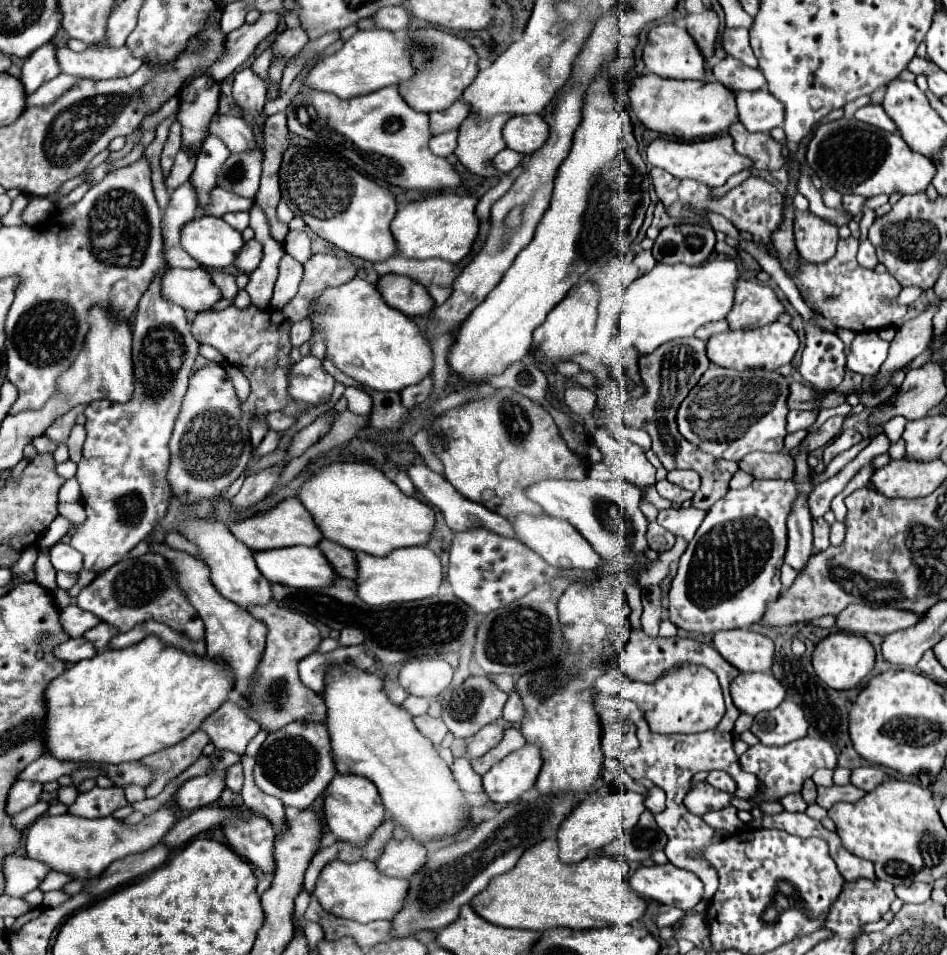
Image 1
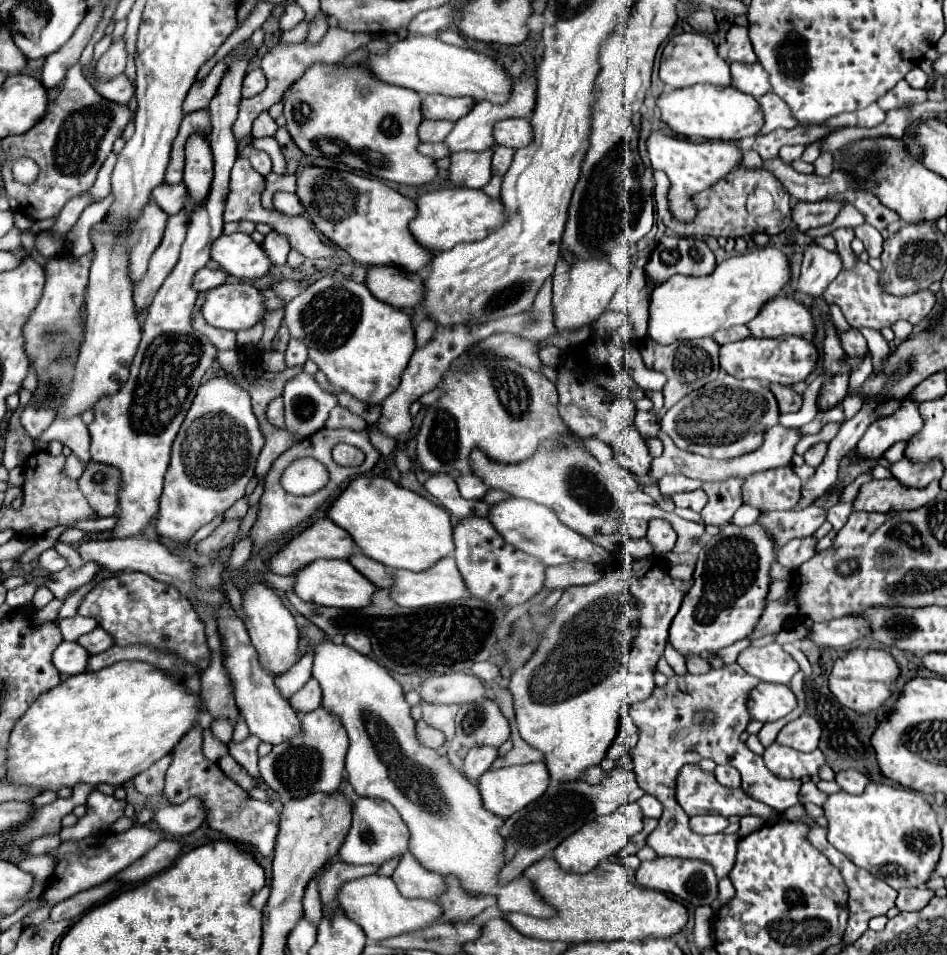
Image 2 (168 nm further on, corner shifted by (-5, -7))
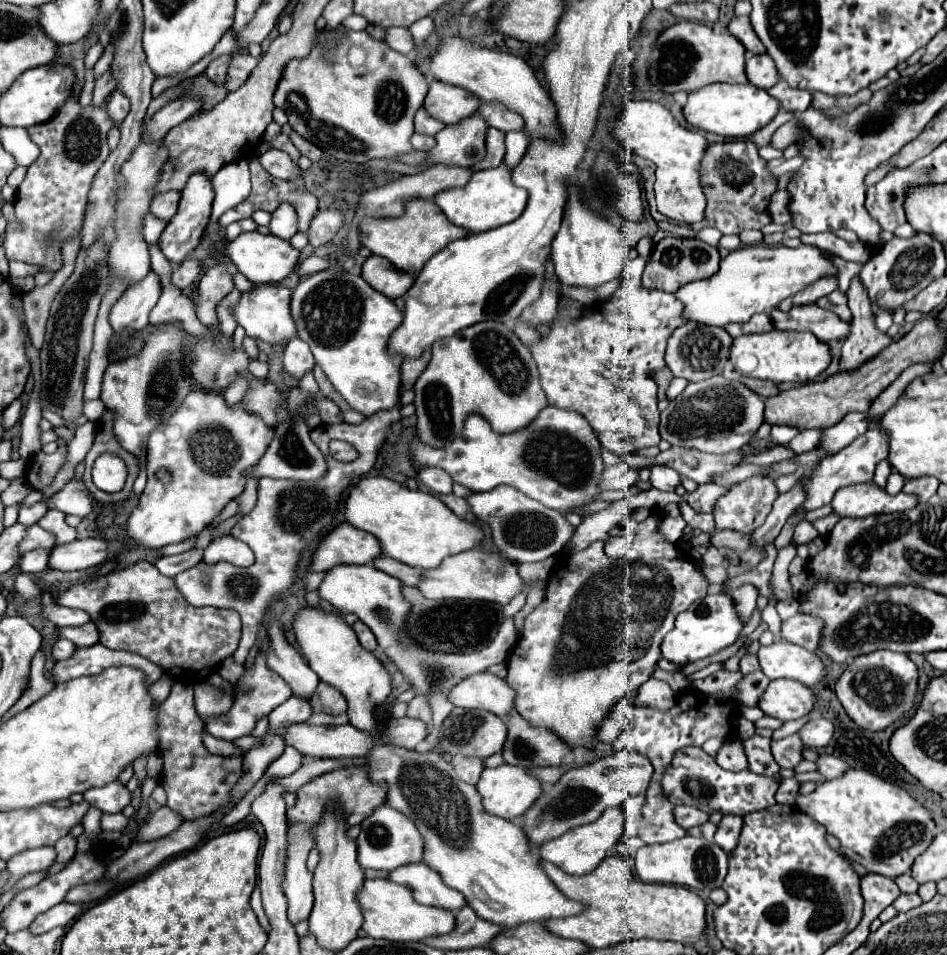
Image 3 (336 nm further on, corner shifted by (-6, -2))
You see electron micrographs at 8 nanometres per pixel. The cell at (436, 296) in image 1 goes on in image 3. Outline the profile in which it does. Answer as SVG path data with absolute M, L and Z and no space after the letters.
M427 349L419 359L405 359L401 365L401 387L403 389L413 389L417 377L423 373L431 357L431 351Z

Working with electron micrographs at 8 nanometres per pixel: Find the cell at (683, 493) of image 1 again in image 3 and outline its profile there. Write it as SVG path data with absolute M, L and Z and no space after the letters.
M705 483L705 485L699 485L695 493L687 493L687 503L695 511L711 513L713 505L717 503L717 497L721 497L721 495L725 495L725 487L713 485L713 483Z

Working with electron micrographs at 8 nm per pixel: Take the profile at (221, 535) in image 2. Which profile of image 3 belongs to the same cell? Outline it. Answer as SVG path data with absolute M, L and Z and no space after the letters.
M185 551L181 555L173 555L173 557L159 557L155 567L165 575L165 577L175 577L181 571L187 571L191 567L195 567L197 563L201 563L203 559L203 551Z

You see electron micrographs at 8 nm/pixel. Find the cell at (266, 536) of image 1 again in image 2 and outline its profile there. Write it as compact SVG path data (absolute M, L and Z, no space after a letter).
M320 518L314 524L310 524L308 528L304 528L302 532L298 532L292 540L288 540L288 544L284 548L280 548L266 564L268 564L270 572L290 576L292 572L304 568L312 560L318 560L318 558L348 558L354 552L356 552L356 546L354 546L350 534L346 530L338 528L336 524L332 524L328 518Z

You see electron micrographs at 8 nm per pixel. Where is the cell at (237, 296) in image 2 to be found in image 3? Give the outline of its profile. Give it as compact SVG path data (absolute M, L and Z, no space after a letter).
M259 285L257 289L243 293L239 305L235 307L237 323L247 331L249 337L261 339L273 347L289 343L293 337L297 337L297 327L291 317L291 295L293 291L281 285Z

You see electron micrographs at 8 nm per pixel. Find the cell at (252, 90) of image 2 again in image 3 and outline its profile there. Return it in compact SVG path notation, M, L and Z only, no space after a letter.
M235 53L233 61L229 63L229 73L225 79L225 89L227 91L237 91L257 65L257 59L251 57L249 53Z

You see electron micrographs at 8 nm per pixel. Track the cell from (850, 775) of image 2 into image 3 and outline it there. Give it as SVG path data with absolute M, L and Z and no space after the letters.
M821 753L815 765L817 765L817 773L821 773L825 779L835 779L845 769L849 769L849 765L845 765L845 761L841 761L839 757L833 757L829 753Z

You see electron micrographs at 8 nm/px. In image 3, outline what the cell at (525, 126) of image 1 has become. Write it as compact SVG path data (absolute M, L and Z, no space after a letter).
M483 101L479 115L485 119L485 123L489 127L495 127L495 129L501 129L501 131L523 129L523 119L517 113L505 109L505 105L501 105L497 101L491 101L491 103Z

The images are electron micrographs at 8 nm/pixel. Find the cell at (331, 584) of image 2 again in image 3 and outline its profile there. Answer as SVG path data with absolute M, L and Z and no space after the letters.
M337 565L335 569L329 569L327 577L323 579L319 587L321 599L329 601L335 609L355 613L375 635L377 643L385 649L387 657L397 665L397 669L403 673L405 681L413 687L417 695L427 697L427 703L433 711L433 721L437 725L437 731L445 717L451 713L453 703L449 703L449 693L453 685L463 681L469 675L487 671L487 667L495 663L507 661L515 641L515 625L513 619L505 619L499 627L497 637L481 651L473 653L429 653L429 649L417 645L417 641L411 639L409 631L405 629L405 617L409 617L409 601L405 601L401 593L401 581L395 577L389 577L387 573L375 569L373 565Z

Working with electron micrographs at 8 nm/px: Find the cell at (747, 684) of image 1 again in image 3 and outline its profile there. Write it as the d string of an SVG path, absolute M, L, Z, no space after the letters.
M771 681L767 691L759 699L759 707L765 715L791 721L811 713L815 705L815 691L799 681Z

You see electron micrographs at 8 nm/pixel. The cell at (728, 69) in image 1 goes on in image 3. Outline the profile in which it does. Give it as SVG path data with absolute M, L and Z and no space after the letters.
M753 55L747 59L747 77L749 83L761 89L771 89L779 81L779 73L769 55Z

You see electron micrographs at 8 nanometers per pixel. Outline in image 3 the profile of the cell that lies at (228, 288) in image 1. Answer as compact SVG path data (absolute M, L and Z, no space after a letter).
M185 259L177 269L173 269L171 283L177 289L185 291L185 289L191 287L191 283L195 283L195 279L199 277L199 273L201 273L201 263L195 261L195 259Z

